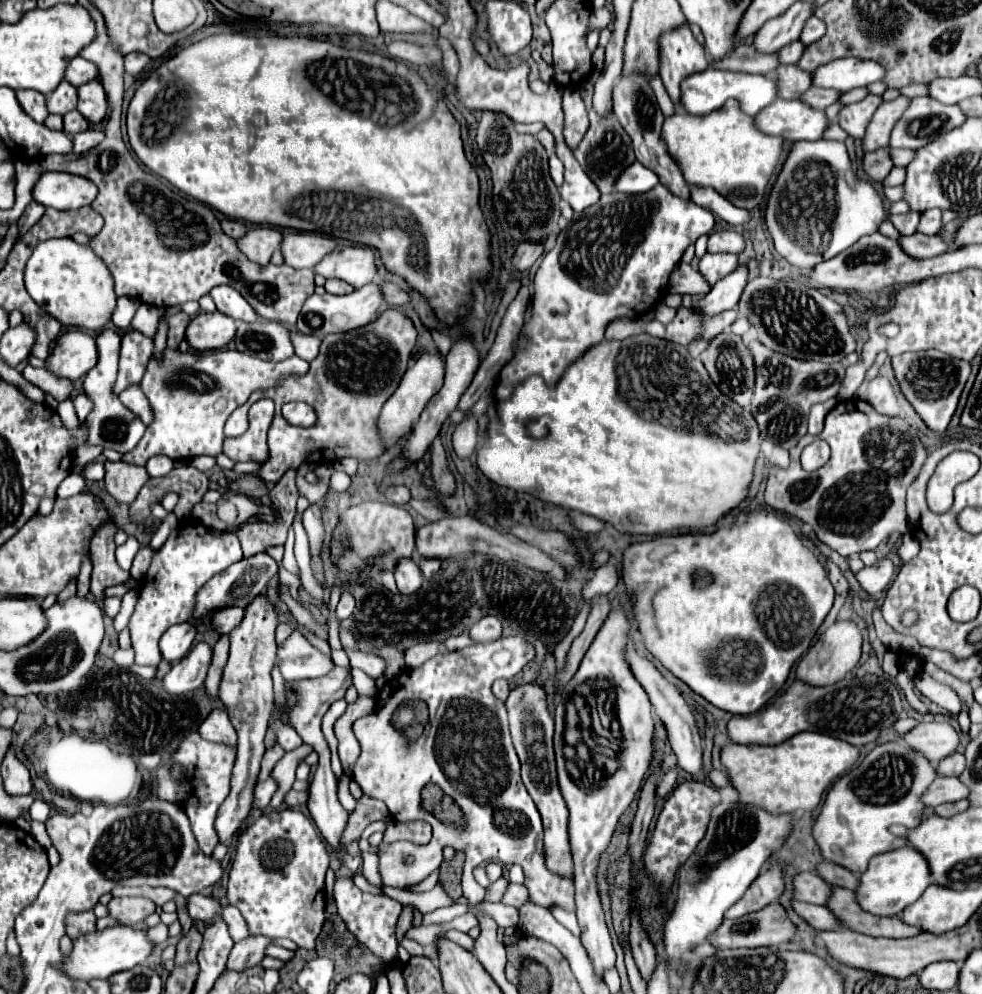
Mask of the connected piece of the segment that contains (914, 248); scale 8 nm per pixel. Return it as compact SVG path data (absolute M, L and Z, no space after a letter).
M915 233L911 237L901 237L899 243L911 257L921 257L921 259L941 255L941 253L945 253L949 249L949 245L943 241L941 235Z

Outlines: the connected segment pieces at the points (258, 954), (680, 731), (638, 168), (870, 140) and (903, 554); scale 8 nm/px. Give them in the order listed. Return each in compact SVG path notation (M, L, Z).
M261 935L235 943L227 961L227 969L251 969L251 965L259 965L263 959L263 949L271 943L271 939Z
M627 649L627 661L637 677L637 681L643 685L643 689L647 691L653 707L655 707L655 713L659 715L659 719L663 721L667 733L669 733L669 741L671 741L671 747L677 755L677 761L679 761L679 767L685 769L687 773L691 773L693 777L701 775L703 769L705 769L705 763L703 763L703 745L701 745L701 737L699 737L699 731L695 729L695 719L693 719L693 713L691 709L687 707L685 699L681 697L681 693L677 691L675 685L671 685L657 669L655 665L645 659L645 657L637 657L635 649Z
M635 161L621 173L621 177L615 183L615 189L621 193L645 193L653 189L657 183L659 179L655 177L655 173L645 165L641 165L639 161Z
M899 95L897 99L885 101L879 105L879 109L875 111L867 127L867 135L863 139L865 151L875 151L889 145L891 129L895 127L895 121L899 121L899 117L905 113L907 105L911 105L911 97L905 97L905 95Z
M911 533L903 535L903 543L901 543L901 547L897 549L897 553L899 553L901 561L911 561L911 559L919 553L919 541L917 541Z

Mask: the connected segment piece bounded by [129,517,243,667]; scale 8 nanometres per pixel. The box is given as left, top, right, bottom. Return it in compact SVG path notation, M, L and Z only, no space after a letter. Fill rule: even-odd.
M183 519L163 543L159 551L155 551L147 577L143 577L139 599L135 611L129 621L129 633L135 649L135 663L137 665L151 665L157 667L161 663L159 653L159 639L173 623L183 623L189 619L195 593L203 587L213 575L221 573L223 569L231 567L235 561L241 561L241 545L235 533L215 533L205 527L197 519Z

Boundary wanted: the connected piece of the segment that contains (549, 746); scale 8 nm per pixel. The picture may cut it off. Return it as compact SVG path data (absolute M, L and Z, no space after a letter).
M523 683L511 691L505 705L509 713L509 723L511 723L513 745L521 761L523 783L543 817L545 865L555 875L573 879L573 855L569 845L569 811L557 783L557 767L555 767L555 753L553 753L553 717L547 711L545 691L535 683Z

